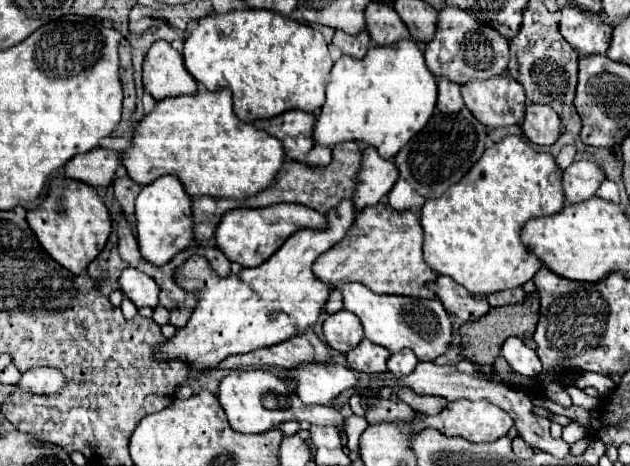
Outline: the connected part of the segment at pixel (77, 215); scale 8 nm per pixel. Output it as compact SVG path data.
M64 176L50 180L46 198L40 206L28 210L26 220L30 222L30 228L34 230L42 248L72 274L82 274L88 268L88 264L104 250L112 232L108 208L98 196L96 188Z

